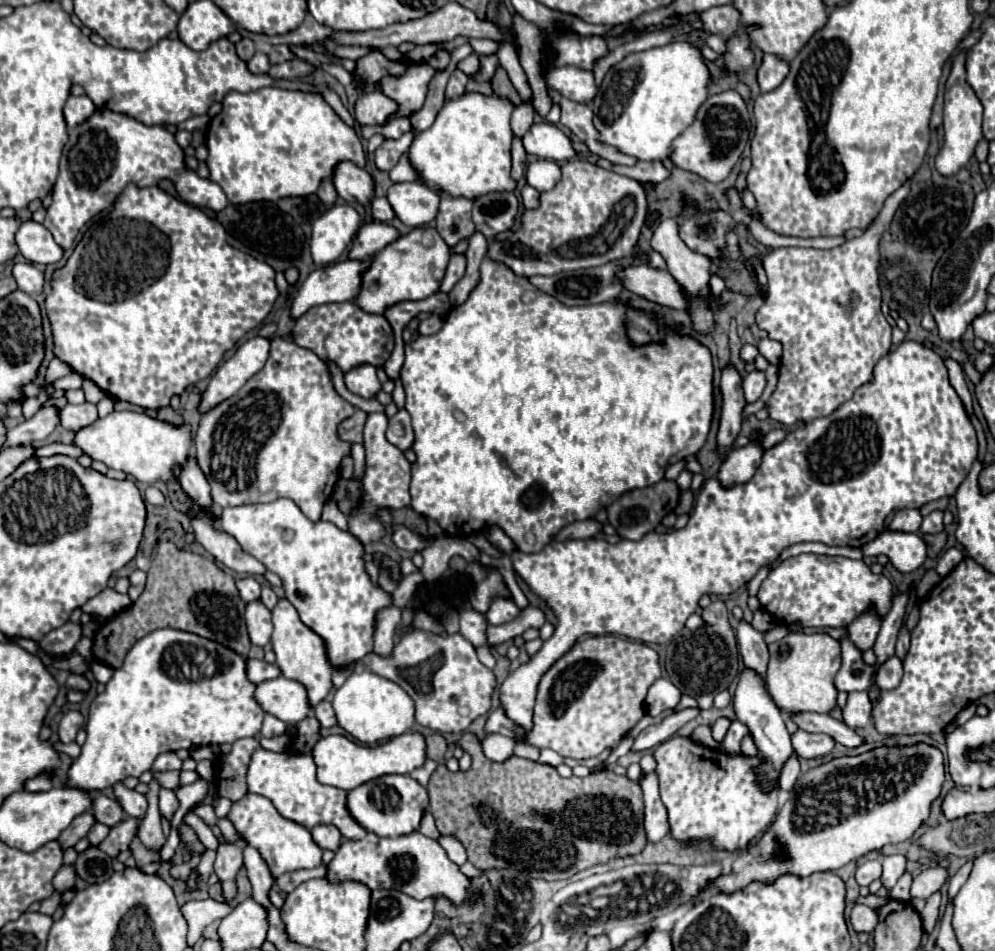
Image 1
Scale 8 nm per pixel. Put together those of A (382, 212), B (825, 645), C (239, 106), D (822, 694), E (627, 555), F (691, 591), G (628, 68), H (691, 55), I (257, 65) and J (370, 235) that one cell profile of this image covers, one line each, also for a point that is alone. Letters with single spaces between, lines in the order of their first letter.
A
B D
C
E F
G H
I
J

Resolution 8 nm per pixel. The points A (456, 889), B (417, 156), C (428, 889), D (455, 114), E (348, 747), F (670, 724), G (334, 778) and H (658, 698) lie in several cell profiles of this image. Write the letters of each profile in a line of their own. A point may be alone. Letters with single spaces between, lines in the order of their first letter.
A C
B D
E G
F
H

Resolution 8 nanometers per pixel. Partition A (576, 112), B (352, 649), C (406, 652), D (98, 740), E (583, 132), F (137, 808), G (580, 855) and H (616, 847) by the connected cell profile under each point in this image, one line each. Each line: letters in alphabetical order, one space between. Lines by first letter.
A E
B
C
D
F
G H

